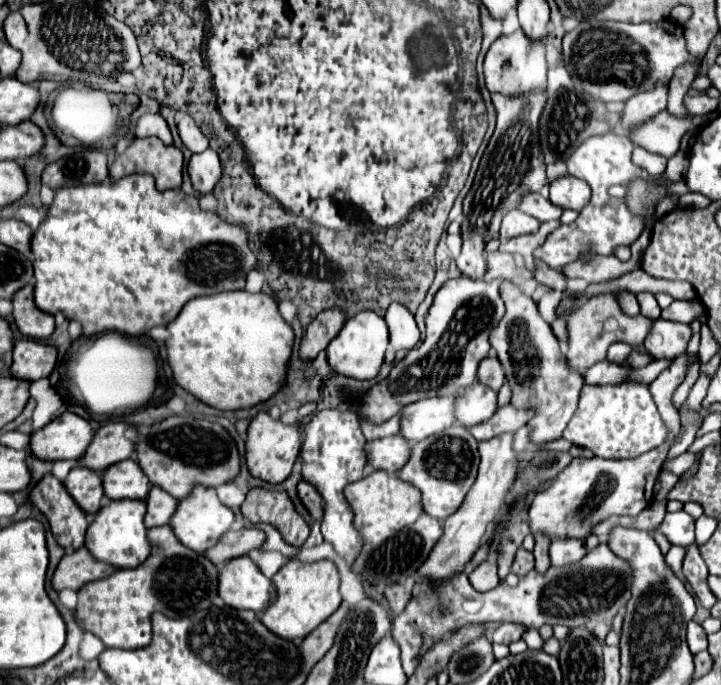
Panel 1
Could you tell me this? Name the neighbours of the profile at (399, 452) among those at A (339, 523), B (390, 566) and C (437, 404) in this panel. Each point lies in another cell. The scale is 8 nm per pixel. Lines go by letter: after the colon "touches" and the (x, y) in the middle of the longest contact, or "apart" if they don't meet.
A: touches (364, 453)
B: touches (385, 471)
C: touches (404, 438)

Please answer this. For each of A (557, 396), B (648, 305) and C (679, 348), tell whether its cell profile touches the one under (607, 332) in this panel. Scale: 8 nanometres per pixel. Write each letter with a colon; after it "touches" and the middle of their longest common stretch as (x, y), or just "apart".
A: touches (568, 364)
B: touches (647, 316)
C: touches (649, 332)

